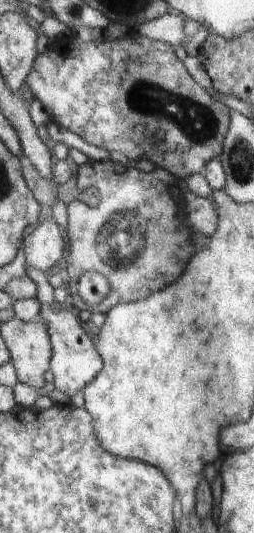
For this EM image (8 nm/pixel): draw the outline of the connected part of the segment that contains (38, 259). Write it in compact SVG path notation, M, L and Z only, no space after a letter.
M48 218L38 223L28 234L30 235L25 237L26 271L28 273L28 268L33 267L33 269L39 269L39 271L45 272L51 265L55 265L55 263L61 259L61 255L63 255L63 245L65 245L65 241L63 241L61 229L57 227L55 220Z

